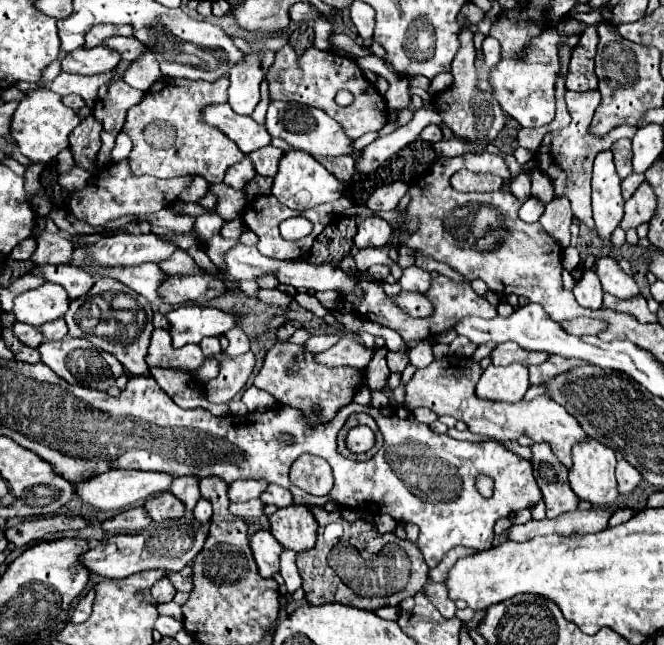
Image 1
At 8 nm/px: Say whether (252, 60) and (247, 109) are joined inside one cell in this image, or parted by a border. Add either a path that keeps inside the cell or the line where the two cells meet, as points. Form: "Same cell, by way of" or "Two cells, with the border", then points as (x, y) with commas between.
Same cell, by way of (247, 85)

